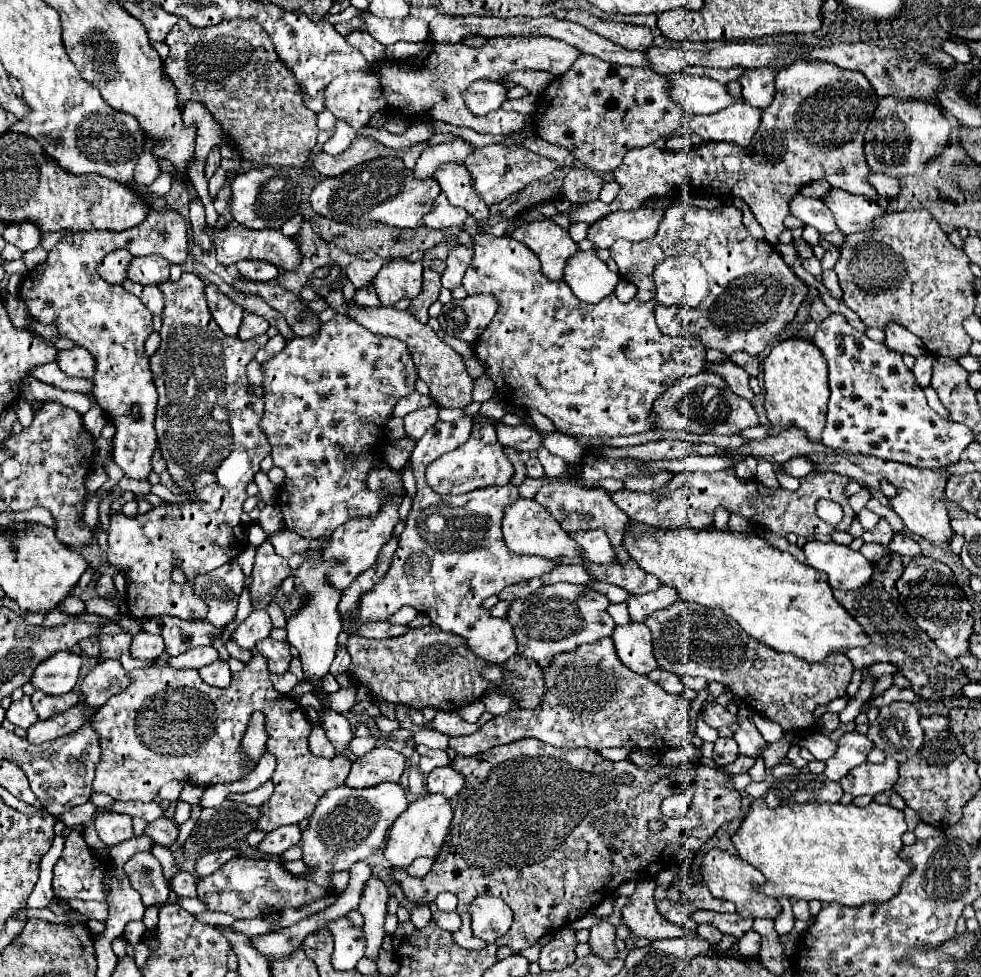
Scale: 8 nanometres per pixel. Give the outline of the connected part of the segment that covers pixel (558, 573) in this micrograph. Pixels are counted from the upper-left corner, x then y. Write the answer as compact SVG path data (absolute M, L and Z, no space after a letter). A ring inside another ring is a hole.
M565 565L565 567L555 567L555 569L551 569L549 573L545 573L545 575L541 577L541 581L543 581L545 585L559 583L559 581L587 585L587 583L591 583L591 577L589 577L589 573L585 573L583 565Z

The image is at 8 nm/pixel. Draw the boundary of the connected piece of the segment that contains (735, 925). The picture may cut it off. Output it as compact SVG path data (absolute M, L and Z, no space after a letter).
M695 911L693 917L697 923L713 923L721 933L733 935L735 939L741 939L753 927L753 919L737 917L737 913L723 915L723 913L713 913L713 911Z

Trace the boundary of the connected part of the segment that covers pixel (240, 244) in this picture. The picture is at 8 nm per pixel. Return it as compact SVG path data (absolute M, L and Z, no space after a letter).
M231 221L223 229L215 229L215 249L217 249L217 261L221 265L235 265L239 261L267 261L273 263L281 271L293 271L297 265L301 265L301 249L297 241L291 237L285 237L281 231L271 231L271 229L245 229L243 225L237 225Z

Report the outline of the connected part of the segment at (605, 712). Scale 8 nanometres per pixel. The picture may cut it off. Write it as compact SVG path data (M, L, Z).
M597 641L597 645L581 645L573 653L561 653L553 661L553 669L545 673L545 697L537 709L513 709L487 721L477 733L451 737L449 747L463 757L475 757L497 745L535 737L553 747L589 747L601 751L605 747L627 749L673 749L691 741L687 727L689 701L681 695L663 691L645 675L637 675L615 655L613 641Z

